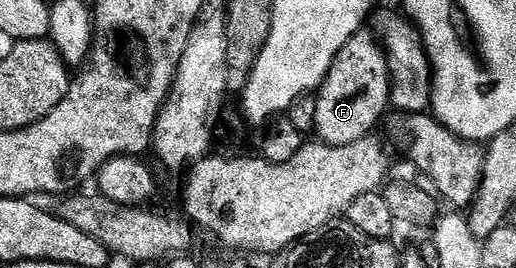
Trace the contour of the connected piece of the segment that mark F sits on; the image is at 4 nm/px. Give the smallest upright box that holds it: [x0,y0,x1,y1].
[314,31,390,145]

